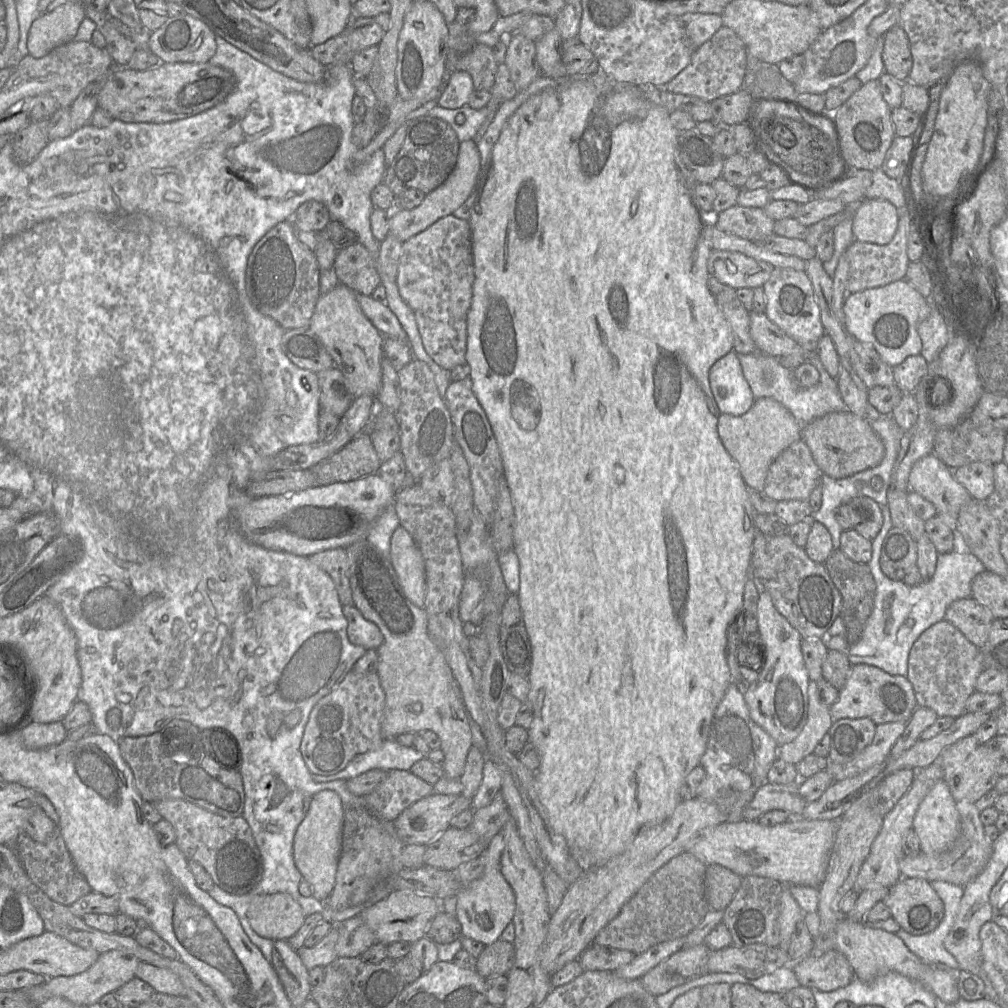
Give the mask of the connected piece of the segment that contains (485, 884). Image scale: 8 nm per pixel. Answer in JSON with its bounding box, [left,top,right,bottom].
[456,829,516,945]

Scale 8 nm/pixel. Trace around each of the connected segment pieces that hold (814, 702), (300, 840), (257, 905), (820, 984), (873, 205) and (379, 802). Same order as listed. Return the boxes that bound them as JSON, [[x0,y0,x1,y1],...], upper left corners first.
[[777,680,833,765],[293,790,344,902],[247,893,305,940],[791,950,856,992],[853,199,899,244],[364,770,434,822]]

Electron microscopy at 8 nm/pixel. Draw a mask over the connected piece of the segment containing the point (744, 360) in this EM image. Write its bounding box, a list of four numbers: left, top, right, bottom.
[737,352,845,427]

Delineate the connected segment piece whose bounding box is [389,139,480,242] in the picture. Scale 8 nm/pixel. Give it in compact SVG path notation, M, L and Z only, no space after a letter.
M471 139L459 143L456 164L447 179L436 189L426 194L423 201L411 210L393 209L389 219L389 234L405 242L427 229L440 218L452 215L471 195L480 172L480 154L477 144Z

